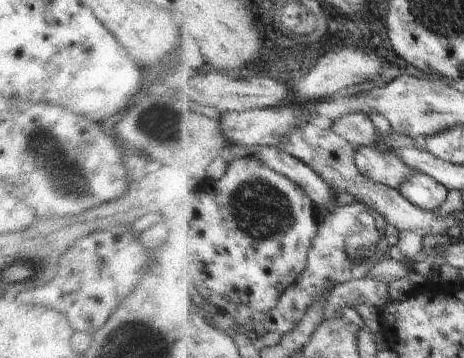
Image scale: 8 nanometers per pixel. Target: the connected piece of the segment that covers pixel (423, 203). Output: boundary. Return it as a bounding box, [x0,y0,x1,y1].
[399,173,448,211]

